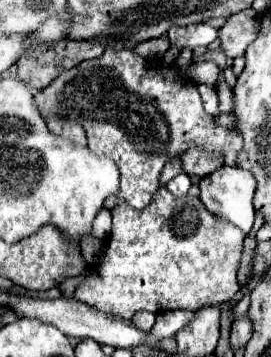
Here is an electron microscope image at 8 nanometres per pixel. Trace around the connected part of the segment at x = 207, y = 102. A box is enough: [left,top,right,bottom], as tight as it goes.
[198,85,220,115]

